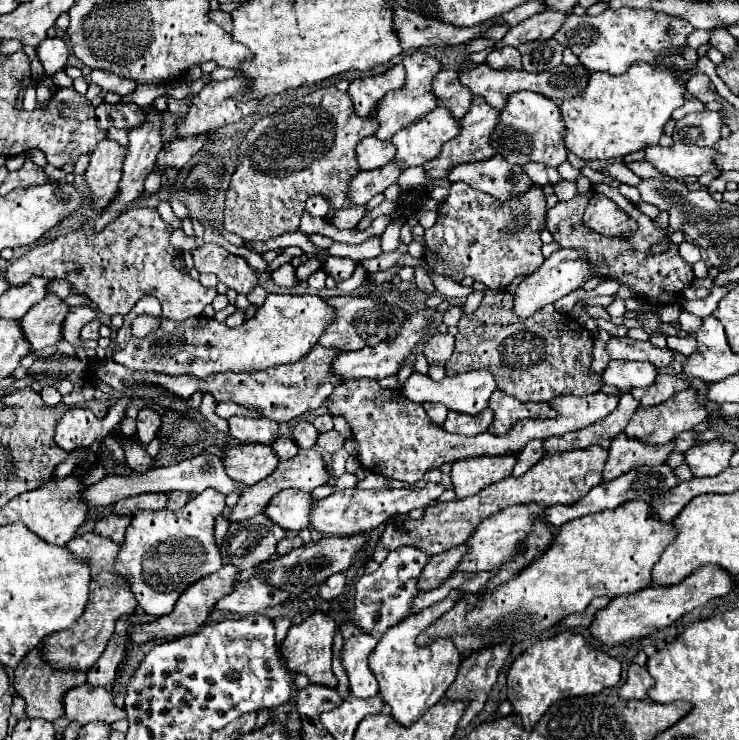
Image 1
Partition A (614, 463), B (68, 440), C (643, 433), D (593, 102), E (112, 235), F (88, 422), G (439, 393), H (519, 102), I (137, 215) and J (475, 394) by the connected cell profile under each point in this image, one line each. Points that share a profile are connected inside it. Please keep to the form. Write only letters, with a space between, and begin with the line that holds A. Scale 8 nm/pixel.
A
B F
C
D
E I
G J
H

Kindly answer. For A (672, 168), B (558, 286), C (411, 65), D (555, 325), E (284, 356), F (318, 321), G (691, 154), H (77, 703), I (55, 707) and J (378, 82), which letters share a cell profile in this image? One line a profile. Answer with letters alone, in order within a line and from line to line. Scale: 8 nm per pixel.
A G
B
C
D
E F
H
I
J

